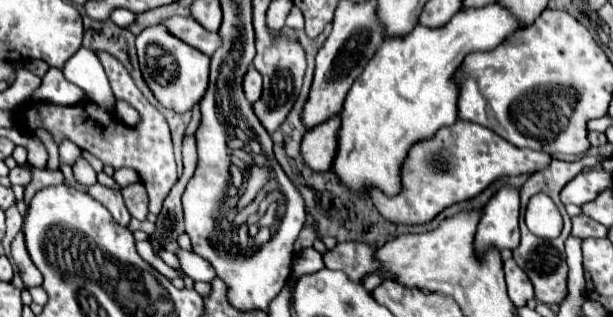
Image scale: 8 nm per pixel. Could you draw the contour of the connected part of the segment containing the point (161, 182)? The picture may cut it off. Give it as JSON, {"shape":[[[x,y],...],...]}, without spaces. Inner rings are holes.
{"shape":[[[98,53],[98,59],[104,65],[104,71],[108,73],[110,79],[110,87],[114,91],[116,99],[126,99],[132,107],[138,109],[138,113],[142,115],[140,125],[136,127],[126,127],[122,125],[110,111],[106,111],[104,107],[96,105],[96,103],[88,103],[88,105],[74,105],[74,107],[62,107],[62,105],[54,105],[48,101],[36,103],[36,105],[26,105],[24,109],[20,109],[18,119],[26,123],[28,129],[36,129],[36,127],[44,127],[48,129],[54,139],[60,143],[64,137],[68,137],[70,141],[74,141],[80,149],[96,155],[104,165],[112,165],[114,169],[120,167],[130,167],[134,171],[138,171],[140,181],[144,183],[148,197],[150,197],[150,213],[158,215],[162,209],[162,203],[166,199],[166,195],[170,193],[170,189],[174,187],[178,175],[176,175],[176,163],[174,163],[174,153],[172,153],[172,139],[170,139],[170,129],[166,119],[162,117],[162,113],[152,107],[146,97],[138,91],[138,87],[134,85],[134,81],[130,79],[128,71],[120,65],[120,61],[108,53]],[[84,113],[104,113],[104,125],[106,131],[100,123],[96,123],[94,119],[86,119]]]}

